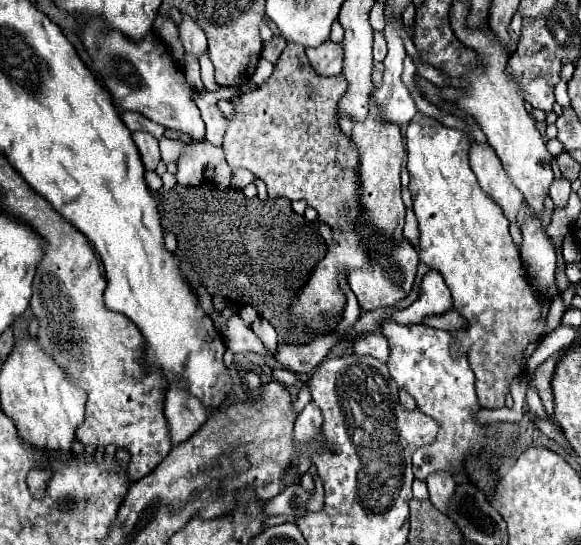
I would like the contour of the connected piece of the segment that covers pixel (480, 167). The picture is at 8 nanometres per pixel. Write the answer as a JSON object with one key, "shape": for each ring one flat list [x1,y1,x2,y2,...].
{"shape":[[474,143,470,147,470,167,476,173,482,191,502,207,510,223,516,223,524,199,522,193,512,185,500,159,496,157,496,151,490,145]]}

